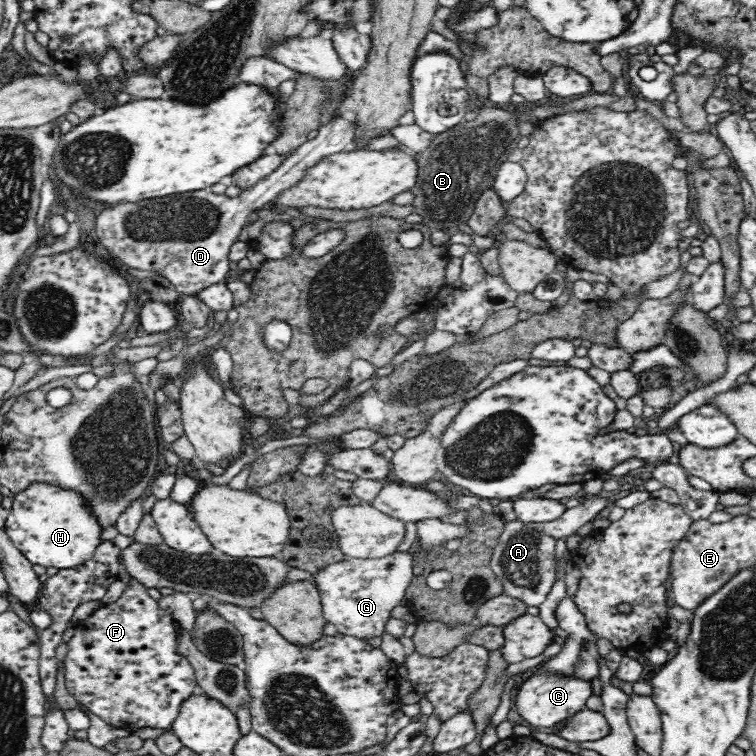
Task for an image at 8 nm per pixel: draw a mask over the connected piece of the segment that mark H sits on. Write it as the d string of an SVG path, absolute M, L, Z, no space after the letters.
M31 482L22 492L13 494L4 530L32 564L64 569L91 560L101 543L103 528L82 493L48 482Z

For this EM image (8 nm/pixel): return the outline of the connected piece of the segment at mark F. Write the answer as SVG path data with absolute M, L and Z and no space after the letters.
M130 579L129 583L130 587L128 590L115 602L102 604L85 620L78 620L74 623L75 632L72 639L67 642L68 652L63 658L65 664L66 688L68 692L75 697L76 701L85 704L90 709L90 712L99 716L106 724L111 724L116 728L124 728L124 730L128 730L131 734L136 728L148 728L148 726L150 726L150 728L170 729L182 702L198 691L197 678L187 658L184 658L184 656L176 652L177 632L180 630L178 623L175 622L169 612L162 610L162 608L157 605L156 600L152 599L152 597L146 593L146 587L140 585L140 583L134 579Z

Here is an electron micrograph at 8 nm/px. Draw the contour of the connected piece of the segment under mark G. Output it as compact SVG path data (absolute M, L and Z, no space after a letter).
M394 552L374 559L348 559L333 562L310 574L318 590L321 609L327 622L337 627L338 633L367 639L381 636L390 610L401 604L404 593L412 582L412 557L407 552Z

